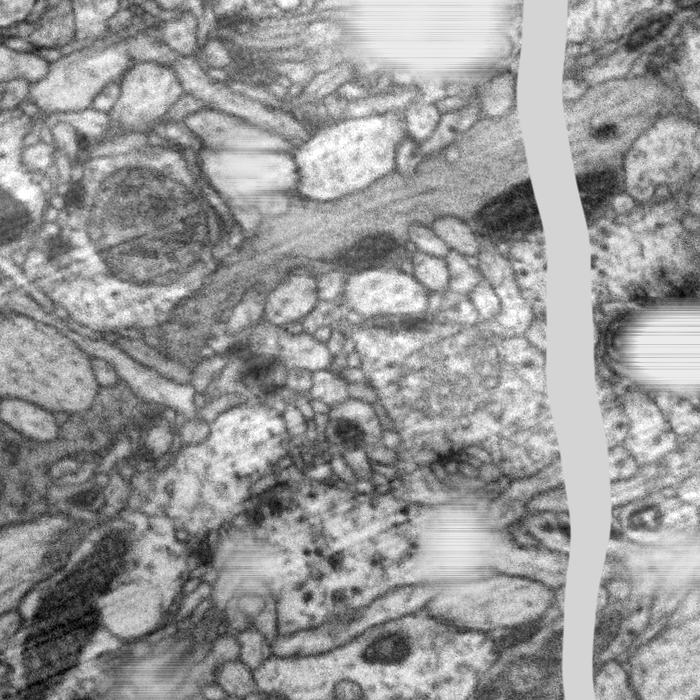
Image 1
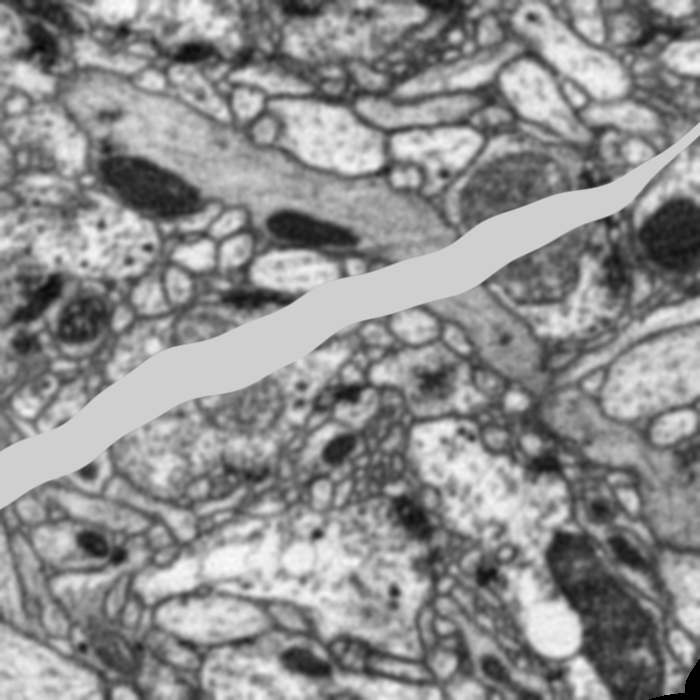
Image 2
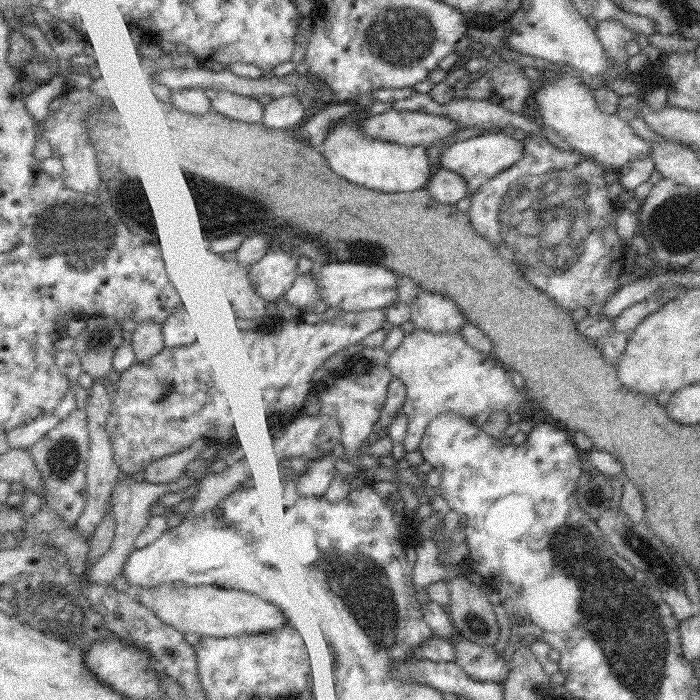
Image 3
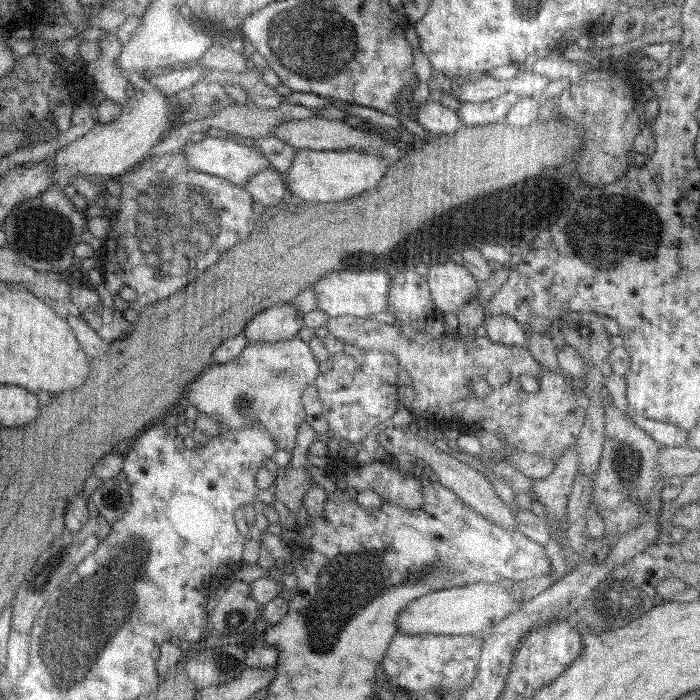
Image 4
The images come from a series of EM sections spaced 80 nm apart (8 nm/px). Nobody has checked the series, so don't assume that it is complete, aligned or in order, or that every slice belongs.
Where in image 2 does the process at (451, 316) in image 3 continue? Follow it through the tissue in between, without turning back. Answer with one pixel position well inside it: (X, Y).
(414, 326)

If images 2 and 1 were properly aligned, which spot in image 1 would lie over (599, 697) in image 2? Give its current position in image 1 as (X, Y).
(82, 680)

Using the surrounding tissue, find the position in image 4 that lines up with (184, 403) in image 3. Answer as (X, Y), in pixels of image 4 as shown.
(503, 399)

